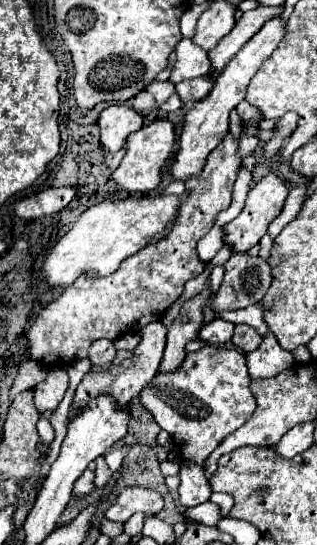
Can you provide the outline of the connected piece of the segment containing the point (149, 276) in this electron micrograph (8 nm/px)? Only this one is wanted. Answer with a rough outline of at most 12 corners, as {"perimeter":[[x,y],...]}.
{"perimeter":[[228,133],[162,241],[106,277],[82,273],[38,313],[30,359],[88,357],[92,341],[158,321],[204,271],[196,243],[230,205]]}

